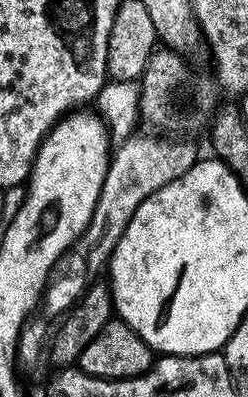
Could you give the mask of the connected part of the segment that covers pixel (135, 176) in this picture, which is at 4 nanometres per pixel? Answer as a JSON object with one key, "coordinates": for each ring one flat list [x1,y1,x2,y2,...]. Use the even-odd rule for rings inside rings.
{"coordinates":[[135,131,131,137,125,139,123,145,112,152,105,183,101,187,101,195,93,211,93,219,89,219,89,227,75,240,74,252,55,266,49,278,46,290,51,292,51,301,55,301,55,305,59,305,59,301,73,301,71,297,78,302,75,289,84,289,88,284,87,272,90,271,91,265,99,265,102,261,104,264,110,258,137,207,141,207,141,203,145,203,149,195,161,191,165,183,173,183,173,179,185,175,185,171,195,165,197,154,194,147,187,142,190,140,172,139,154,132,141,132],[76,251,79,253,75,253]]}

